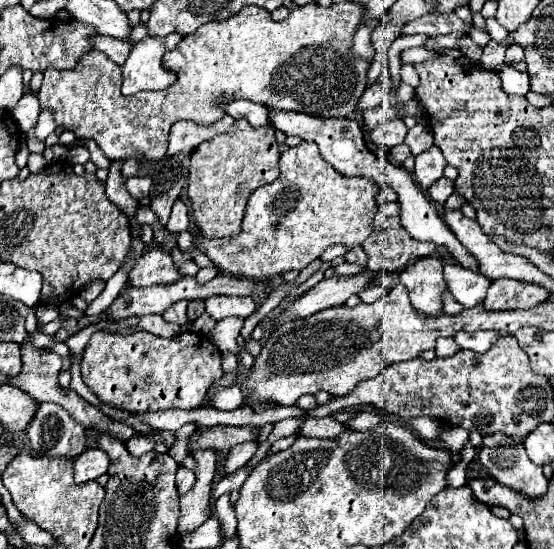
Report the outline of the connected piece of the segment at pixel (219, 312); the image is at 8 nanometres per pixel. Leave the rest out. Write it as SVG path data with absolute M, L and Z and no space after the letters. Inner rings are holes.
M210 296L206 302L206 312L218 322L230 316L248 318L256 310L256 302L246 296Z

